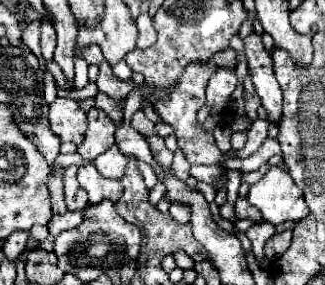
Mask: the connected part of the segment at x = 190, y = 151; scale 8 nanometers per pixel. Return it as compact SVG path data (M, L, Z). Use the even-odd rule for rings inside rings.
M234 49L218 51L208 63L192 61L186 67L184 75L178 79L178 83L174 87L170 87L170 91L166 91L166 101L152 101L152 91L146 85L142 85L142 89L140 89L142 97L154 105L154 109L156 109L156 113L160 113L162 121L174 129L176 139L178 139L178 149L184 153L184 157L188 159L190 165L218 165L218 161L222 159L222 151L216 147L214 137L202 129L202 125L196 119L196 113L200 107L206 105L206 85L208 85L210 75L222 67L234 69L236 63L238 63L238 53Z

